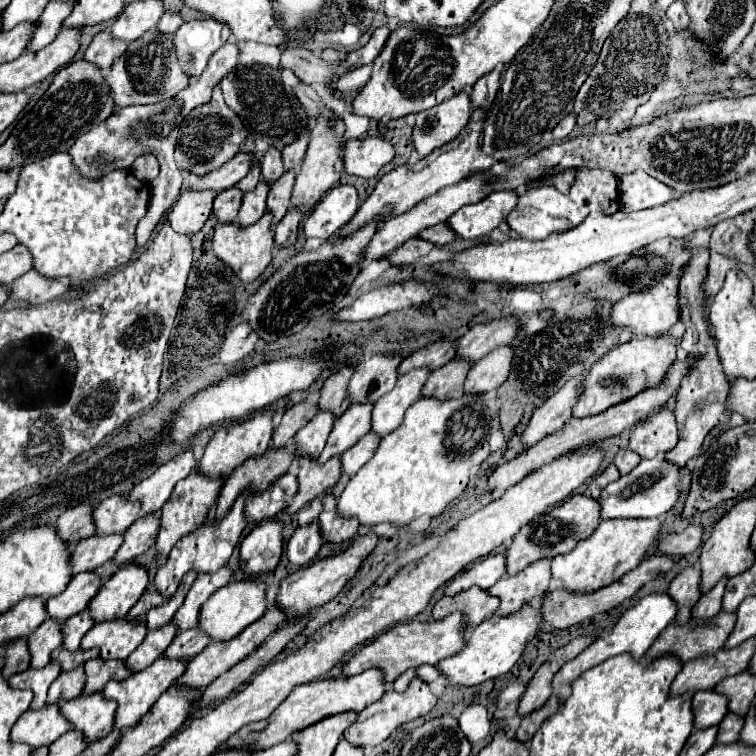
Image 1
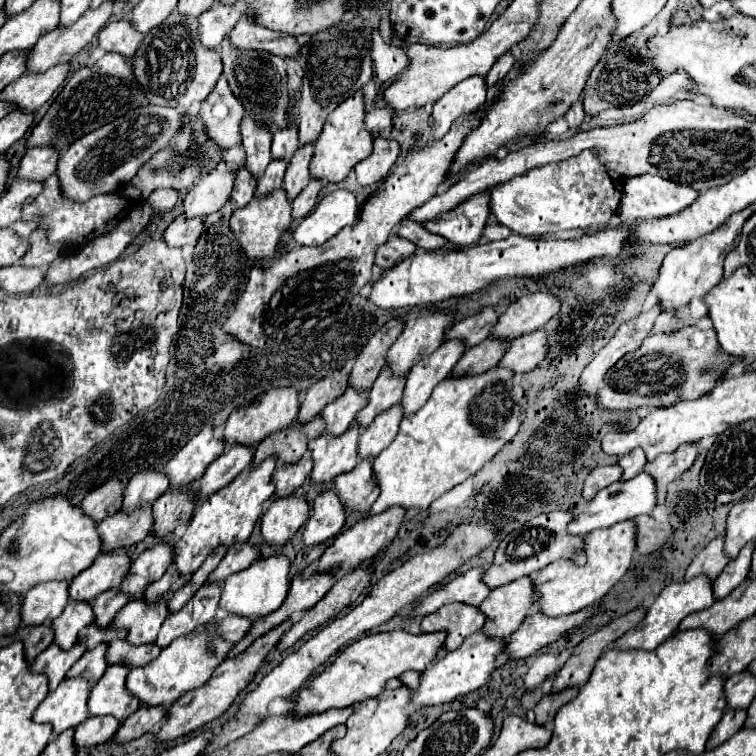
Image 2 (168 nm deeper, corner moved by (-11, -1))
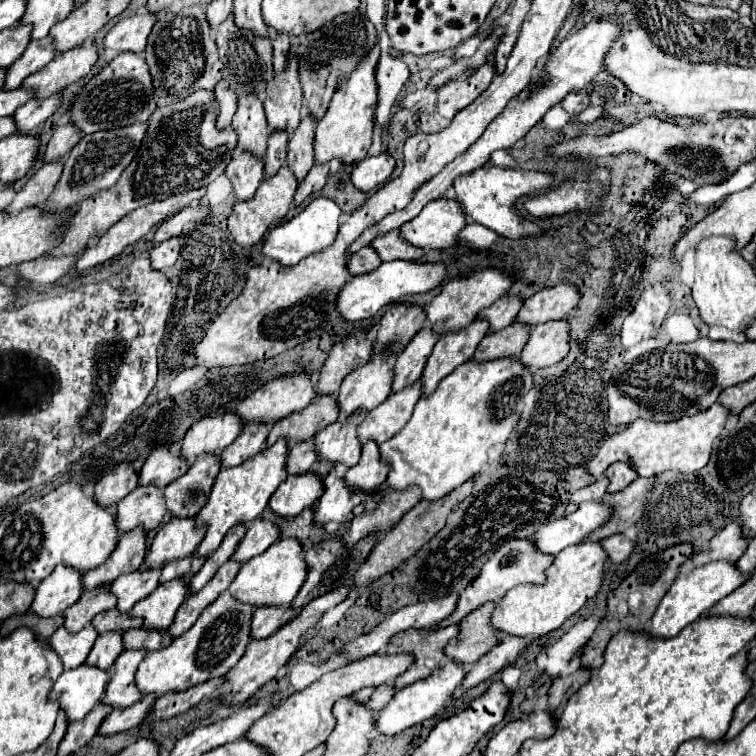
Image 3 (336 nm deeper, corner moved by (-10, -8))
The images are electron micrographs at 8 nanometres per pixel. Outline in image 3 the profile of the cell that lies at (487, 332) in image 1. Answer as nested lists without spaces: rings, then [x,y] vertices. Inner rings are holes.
[[[573,286],[545,288],[527,298],[513,322],[537,326],[551,320],[563,320],[579,302],[579,292]]]

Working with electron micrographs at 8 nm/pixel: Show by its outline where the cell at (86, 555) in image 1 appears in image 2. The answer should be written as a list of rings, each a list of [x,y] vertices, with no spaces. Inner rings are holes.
[[[152,505],[134,509],[132,513],[116,511],[98,523],[98,533],[102,537],[102,549],[112,551],[116,547],[130,547],[142,541],[152,531]]]

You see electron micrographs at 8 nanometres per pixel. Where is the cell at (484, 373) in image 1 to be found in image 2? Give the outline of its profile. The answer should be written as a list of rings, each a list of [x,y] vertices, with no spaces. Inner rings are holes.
[[[538,329],[516,337],[498,365],[508,367],[514,373],[526,373],[538,367],[546,355],[548,355],[548,339],[544,337],[544,329]]]

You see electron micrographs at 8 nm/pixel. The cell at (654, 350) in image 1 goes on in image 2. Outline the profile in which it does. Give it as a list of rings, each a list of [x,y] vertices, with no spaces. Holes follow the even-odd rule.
[[[684,327],[672,335],[650,335],[636,353],[624,355],[606,373],[606,383],[598,393],[600,407],[610,411],[630,411],[636,407],[668,407],[684,399],[698,399],[710,393],[726,371],[740,357],[728,357],[716,341],[716,331]]]

